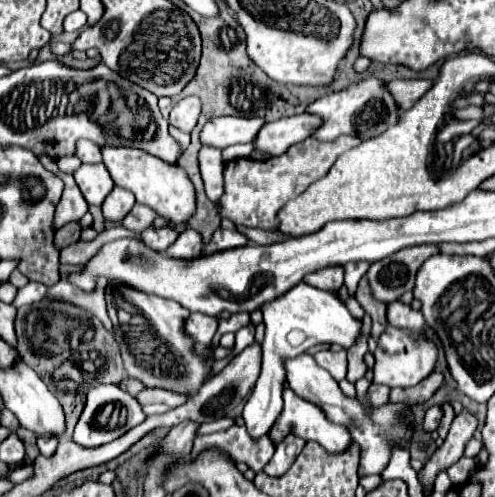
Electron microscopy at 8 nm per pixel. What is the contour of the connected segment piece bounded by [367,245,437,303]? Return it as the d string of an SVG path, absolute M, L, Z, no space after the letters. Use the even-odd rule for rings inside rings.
M419 245L401 249L383 261L371 263L367 271L367 283L373 299L381 303L393 303L405 291L411 291L419 265L433 253L437 253L435 245Z

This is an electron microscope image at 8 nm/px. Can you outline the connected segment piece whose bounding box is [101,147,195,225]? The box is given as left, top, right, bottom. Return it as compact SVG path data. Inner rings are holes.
M101 147L103 165L113 177L115 185L131 191L137 203L151 207L159 217L171 225L187 223L195 213L195 187L187 171L177 163L167 163L155 155L149 155L131 147Z

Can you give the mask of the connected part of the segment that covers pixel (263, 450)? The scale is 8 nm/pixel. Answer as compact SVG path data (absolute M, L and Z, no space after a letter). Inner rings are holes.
M229 427L227 431L217 431L211 435L197 435L193 453L199 453L205 447L219 447L227 451L231 457L235 457L237 463L245 461L255 473L263 469L263 465L271 459L275 445L271 445L269 433L259 437L257 441L249 437L245 427Z

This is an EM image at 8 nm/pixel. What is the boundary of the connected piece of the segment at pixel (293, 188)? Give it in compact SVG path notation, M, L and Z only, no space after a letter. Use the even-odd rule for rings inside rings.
M341 135L329 143L315 141L309 137L301 143L291 145L291 149L287 149L283 155L271 157L269 161L257 161L257 159L245 157L245 159L233 159L225 163L223 195L215 203L219 217L229 219L235 225L273 231L279 225L277 215L285 207L285 203L301 195L311 183L325 177L331 165L335 163L335 159L355 145L359 145L359 137L353 137L353 135Z

